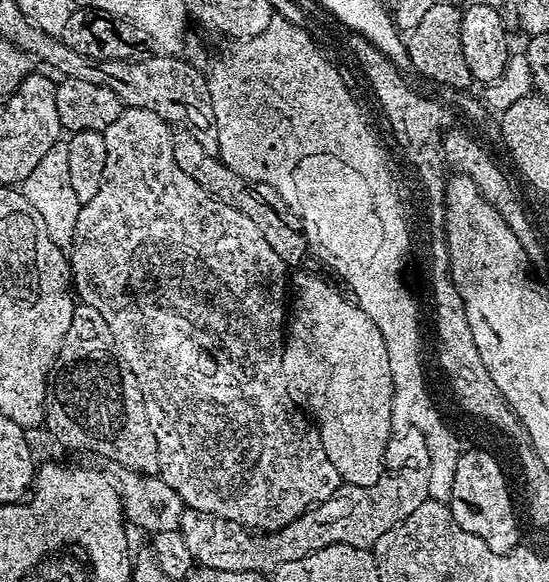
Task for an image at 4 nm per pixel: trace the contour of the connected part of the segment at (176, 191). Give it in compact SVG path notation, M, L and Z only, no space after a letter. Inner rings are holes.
M127 108L122 113L120 119L116 123L109 125L104 132L106 142L108 143L106 179L103 181L97 195L81 206L79 223L75 229L75 247L68 257L70 272L72 274L72 288L77 300L83 305L90 305L96 311L100 311L100 315L104 315L104 323L110 325L114 342L118 344L119 349L121 349L124 355L124 359L132 367L132 371L138 376L138 381L142 384L146 400L150 406L150 418L156 431L158 448L162 450L160 476L162 480L168 483L168 487L172 487L179 493L189 505L189 508L191 505L192 508L198 509L194 511L197 511L199 514L211 517L223 517L229 521L236 521L241 525L245 525L247 529L255 531L277 531L283 529L286 525L291 525L298 517L305 515L315 505L320 505L323 501L327 501L329 497L333 497L344 484L341 475L336 471L336 463L332 463L332 459L328 457L328 451L322 442L322 435L318 431L317 424L303 412L288 391L288 383L284 375L284 351L288 347L288 266L282 262L280 255L276 255L276 251L272 251L272 243L268 243L268 239L264 239L264 231L260 231L260 227L256 227L256 223L252 223L252 219L248 219L248 215L240 215L240 211L236 211L236 207L228 207L224 203L220 203L212 194L204 191L204 187L200 187L200 183L196 183L196 179L192 179L192 175L187 175L186 172L180 171L180 167L176 164L176 155L173 154L174 133L168 122L160 119L160 115L156 115L147 109Z

